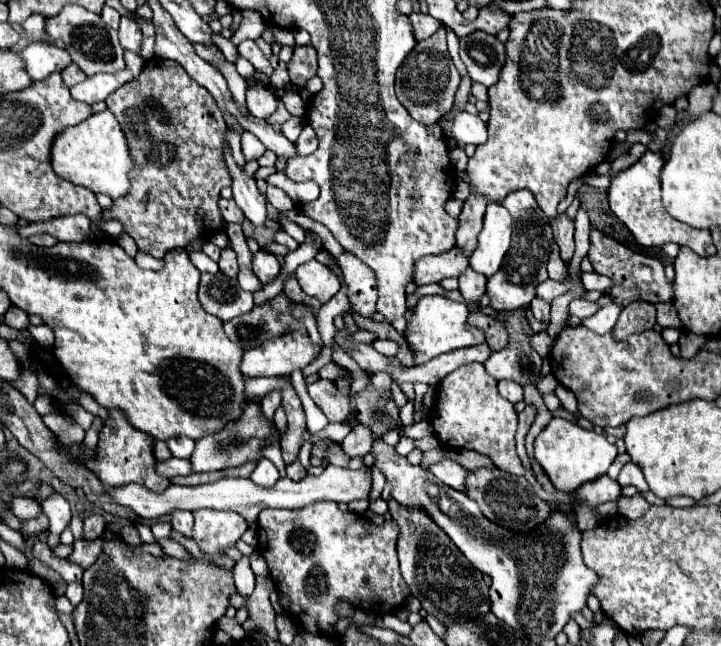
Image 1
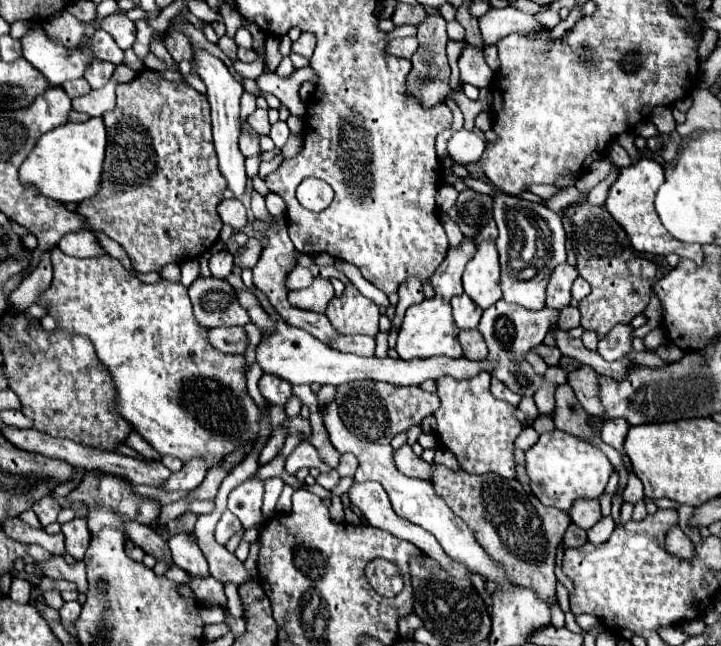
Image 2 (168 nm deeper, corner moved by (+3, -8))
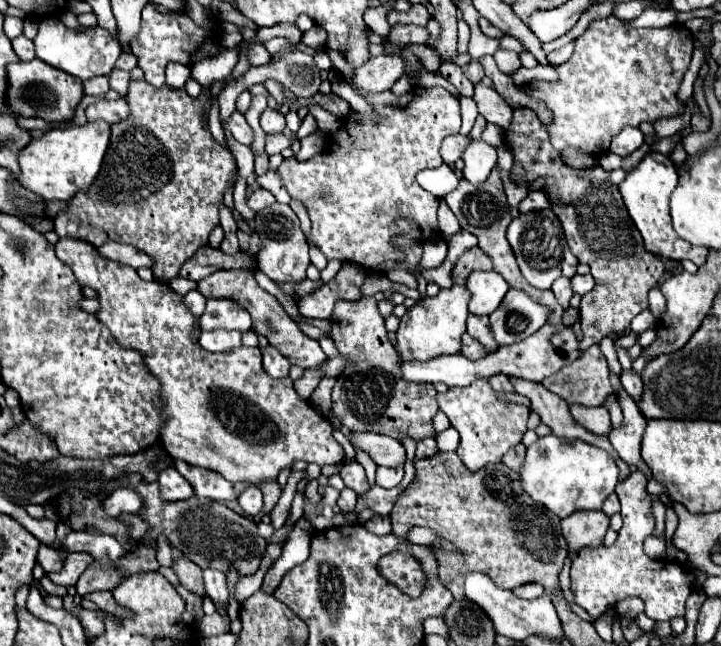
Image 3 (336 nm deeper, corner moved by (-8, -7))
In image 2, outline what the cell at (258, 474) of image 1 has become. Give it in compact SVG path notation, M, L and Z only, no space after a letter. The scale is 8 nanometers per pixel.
M258 476L248 478L244 484L236 486L228 496L228 510L238 516L244 530L260 528L262 518L262 498L264 498L264 480Z

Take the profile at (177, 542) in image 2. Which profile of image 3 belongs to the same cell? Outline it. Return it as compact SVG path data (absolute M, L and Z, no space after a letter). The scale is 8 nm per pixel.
M203 571L207 597L215 603L215 609L221 611L229 605L229 589L227 589L227 577L221 571Z

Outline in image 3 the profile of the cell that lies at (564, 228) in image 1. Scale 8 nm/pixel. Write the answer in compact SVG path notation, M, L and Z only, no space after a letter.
M561 277L561 279L557 279L557 281L553 283L551 291L555 293L555 297L557 297L557 303L559 303L563 309L567 309L567 307L569 307L569 299L571 299L571 295L573 295L569 279L567 279L567 277Z

